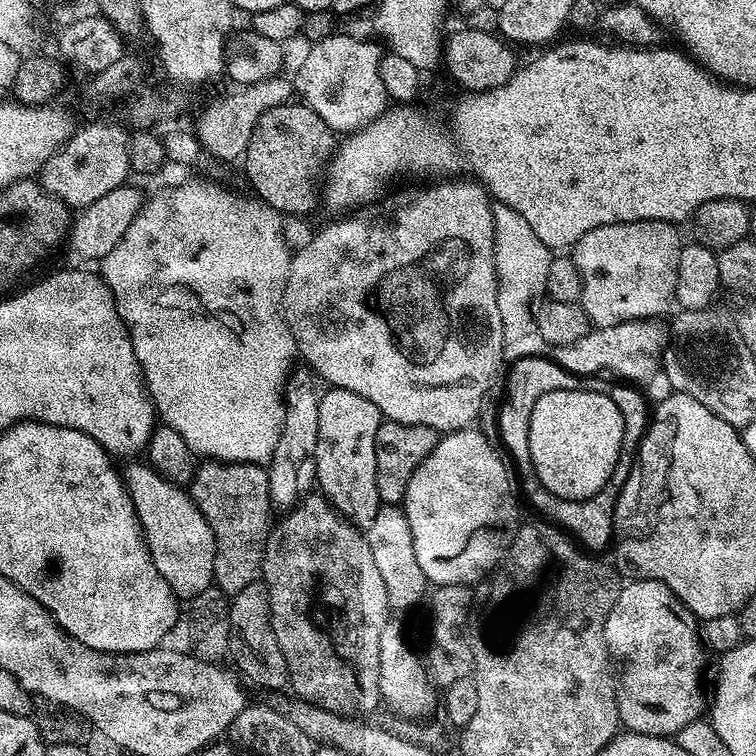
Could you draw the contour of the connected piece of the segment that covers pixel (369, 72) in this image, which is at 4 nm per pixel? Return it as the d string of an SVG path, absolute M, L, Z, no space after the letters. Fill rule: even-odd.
M339 34L319 39L311 46L310 52L292 74L293 91L297 97L334 132L352 132L377 119L388 103L379 76L381 50L374 44Z

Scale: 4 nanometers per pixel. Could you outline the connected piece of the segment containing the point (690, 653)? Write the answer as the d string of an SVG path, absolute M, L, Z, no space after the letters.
M636 578L617 591L614 606L604 623L604 644L611 663L620 671L616 705L620 711L620 723L627 731L672 738L705 715L704 684L700 681L704 676L706 651L702 628L695 614L661 580Z

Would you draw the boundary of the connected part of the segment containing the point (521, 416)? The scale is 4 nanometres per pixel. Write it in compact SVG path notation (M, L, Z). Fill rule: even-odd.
M537 354L535 356L522 356L513 359L512 369L508 372L508 389L504 392L504 405L500 408L500 440L504 443L503 451L509 457L513 456L518 463L524 466L531 465L530 458L530 414L534 410L534 402L538 402L538 398L542 398L542 394L546 394L555 388L578 388L583 387L589 390L596 390L601 387L599 375L578 377L573 372L568 372L555 359L549 358L547 355Z

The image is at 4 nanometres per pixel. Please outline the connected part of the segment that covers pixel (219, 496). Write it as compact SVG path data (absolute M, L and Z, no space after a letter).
M242 464L235 470L228 470L232 472L208 472L204 476L204 480L208 484L217 484L220 489L216 492L216 497L212 500L212 512L207 513L208 525L212 527L212 533L216 539L216 557L214 558L214 584L217 589L220 589L225 594L235 594L241 592L246 586L257 583L258 577L262 572L262 565L264 562L264 547L268 541L268 534L270 531L270 525L268 523L272 520L272 514L274 514L274 507L271 500L271 494L268 490L268 473L261 465L258 464Z

